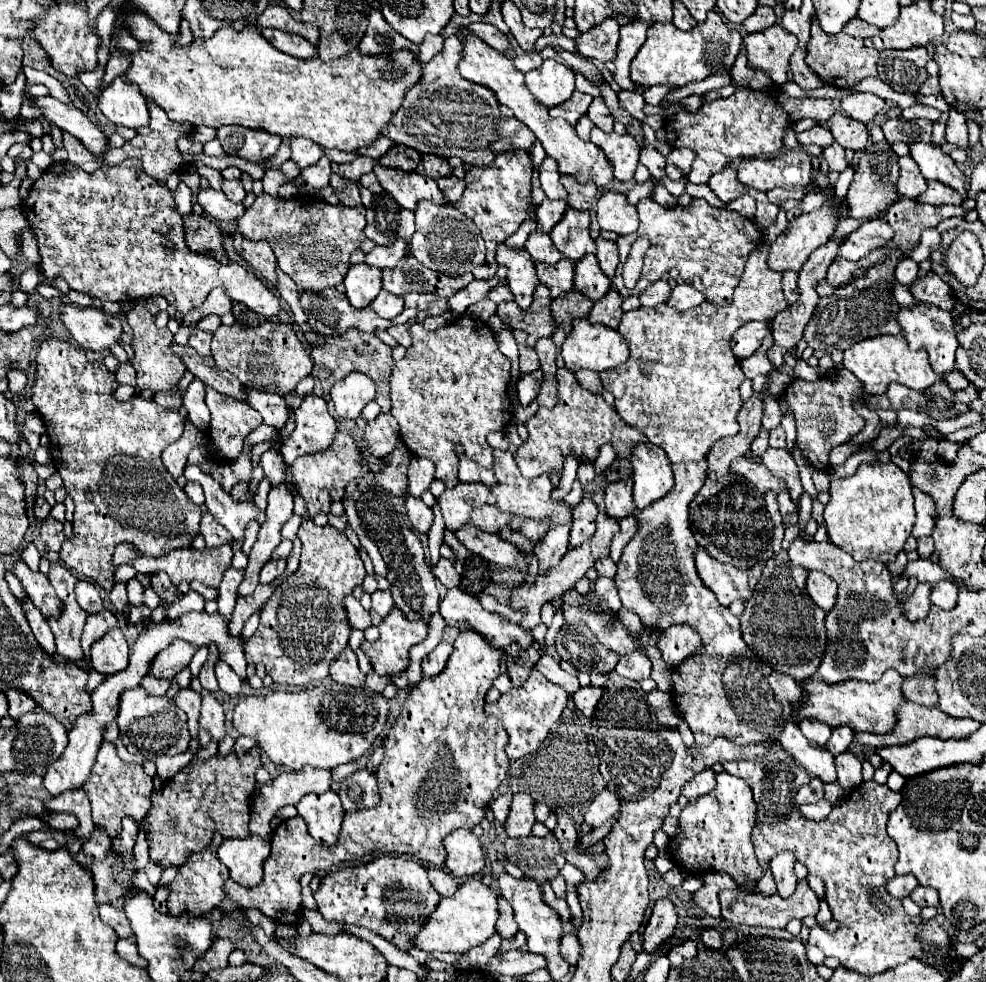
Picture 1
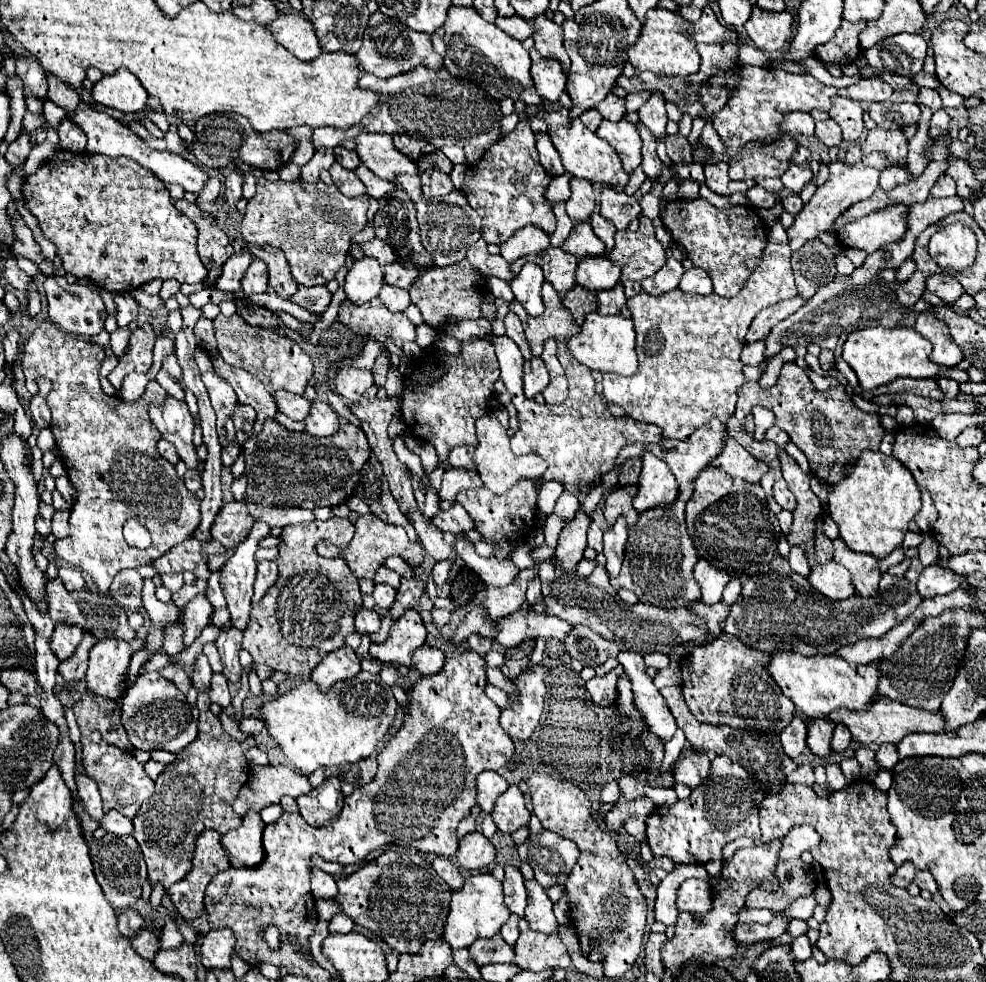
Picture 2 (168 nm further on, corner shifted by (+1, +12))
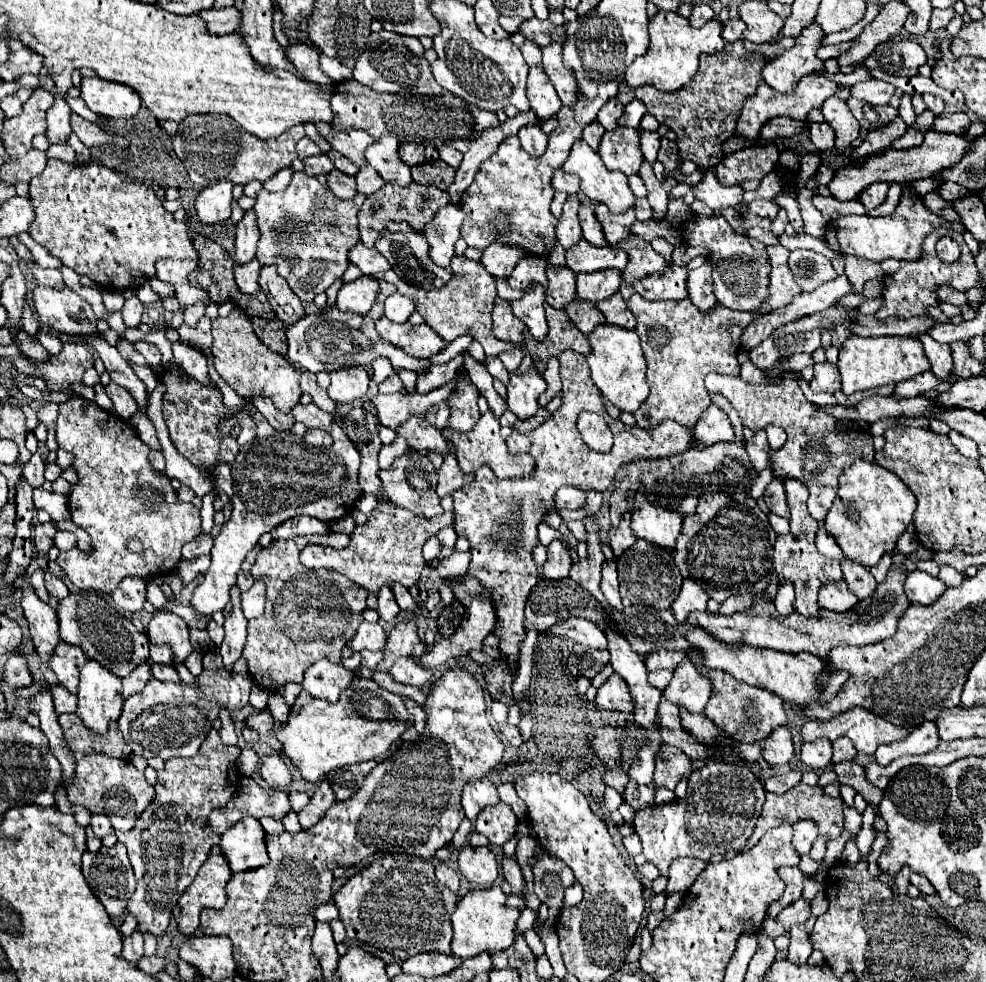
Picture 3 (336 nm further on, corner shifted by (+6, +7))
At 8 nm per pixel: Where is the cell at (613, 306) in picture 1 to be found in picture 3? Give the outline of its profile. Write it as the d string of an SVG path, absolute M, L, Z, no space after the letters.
M614 293L612 297L596 303L596 307L604 313L604 317L610 325L618 325L622 329L634 329L636 317L634 317L634 313L630 313L630 309L620 293Z

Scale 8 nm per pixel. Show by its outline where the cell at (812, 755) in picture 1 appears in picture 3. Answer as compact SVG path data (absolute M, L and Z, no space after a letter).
M786 727L774 729L762 743L762 757L766 763L770 763L772 767L780 767L786 765L792 755L794 755L794 747L792 747L792 737L790 731Z

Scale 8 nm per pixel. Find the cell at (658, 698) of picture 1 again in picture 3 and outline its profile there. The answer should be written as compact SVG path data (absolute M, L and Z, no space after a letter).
M684 657L674 669L674 677L670 685L662 691L662 697L676 705L684 705L686 709L690 709L690 713L698 713L704 711L710 693L712 693L710 679L696 669L690 657Z

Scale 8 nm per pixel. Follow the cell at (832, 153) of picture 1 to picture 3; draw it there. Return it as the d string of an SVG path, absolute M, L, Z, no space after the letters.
M810 123L810 141L818 151L834 149L834 129L828 123Z

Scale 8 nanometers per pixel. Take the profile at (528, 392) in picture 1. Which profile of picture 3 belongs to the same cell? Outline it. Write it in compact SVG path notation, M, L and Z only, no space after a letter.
M526 353L520 367L510 373L510 381L506 385L506 403L508 409L518 419L530 419L538 411L538 397L546 389L546 381L532 367L530 355Z

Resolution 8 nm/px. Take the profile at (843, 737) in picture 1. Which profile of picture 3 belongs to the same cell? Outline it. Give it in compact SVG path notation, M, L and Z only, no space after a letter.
M840 737L838 741L832 743L834 747L834 757L832 757L832 763L840 763L840 761L852 761L856 759L858 751L854 749L854 745L848 741L848 737Z

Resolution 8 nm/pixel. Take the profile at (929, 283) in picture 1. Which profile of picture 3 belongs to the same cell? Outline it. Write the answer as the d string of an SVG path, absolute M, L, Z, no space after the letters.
M942 287L938 289L938 299L940 301L946 301L946 303L952 303L952 305L964 305L966 303L966 295L956 291L956 289L950 289L950 287Z

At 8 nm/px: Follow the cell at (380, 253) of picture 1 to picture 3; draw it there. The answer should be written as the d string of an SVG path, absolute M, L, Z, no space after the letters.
M358 243L354 249L350 249L350 263L356 265L364 275L374 275L374 273L382 273L382 271L390 269L386 257L380 251L370 249L362 243Z

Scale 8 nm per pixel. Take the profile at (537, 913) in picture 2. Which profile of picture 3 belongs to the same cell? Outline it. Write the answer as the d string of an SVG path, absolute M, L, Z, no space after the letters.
M502 855L500 867L502 867L504 879L506 879L506 881L510 883L510 887L512 887L512 893L520 893L520 895L522 895L522 869L520 869L516 857L506 857L506 855Z

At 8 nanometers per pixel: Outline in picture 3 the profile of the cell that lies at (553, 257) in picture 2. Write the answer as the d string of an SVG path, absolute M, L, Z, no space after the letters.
M548 267L548 289L546 289L546 301L554 309L564 309L568 303L576 299L576 273L568 267Z

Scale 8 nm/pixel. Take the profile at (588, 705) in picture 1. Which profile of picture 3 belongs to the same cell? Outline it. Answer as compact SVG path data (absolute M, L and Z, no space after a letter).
M610 675L608 681L598 689L596 707L608 711L634 711L634 699L630 695L630 689L626 687L626 681L620 675Z

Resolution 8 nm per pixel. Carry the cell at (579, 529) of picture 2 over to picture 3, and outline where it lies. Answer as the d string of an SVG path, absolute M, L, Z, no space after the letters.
M552 541L548 545L548 561L542 567L546 579L566 579L572 567L572 559L562 541Z

